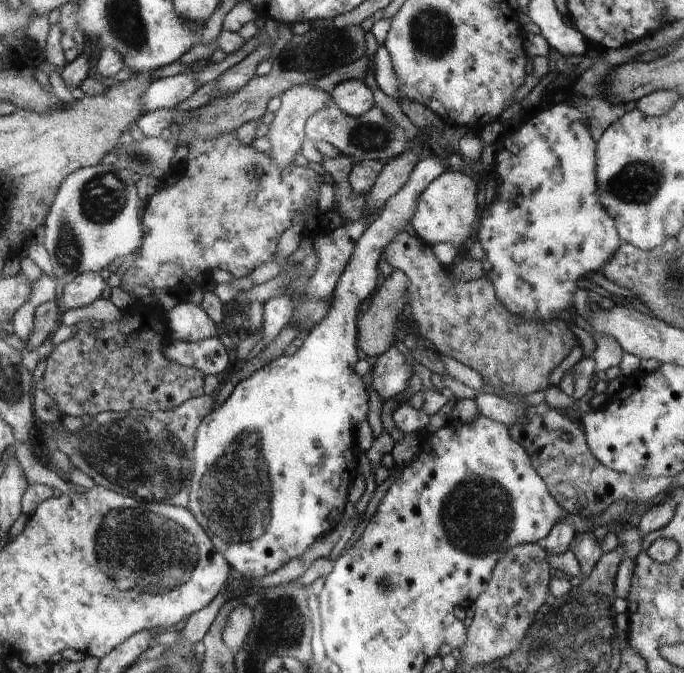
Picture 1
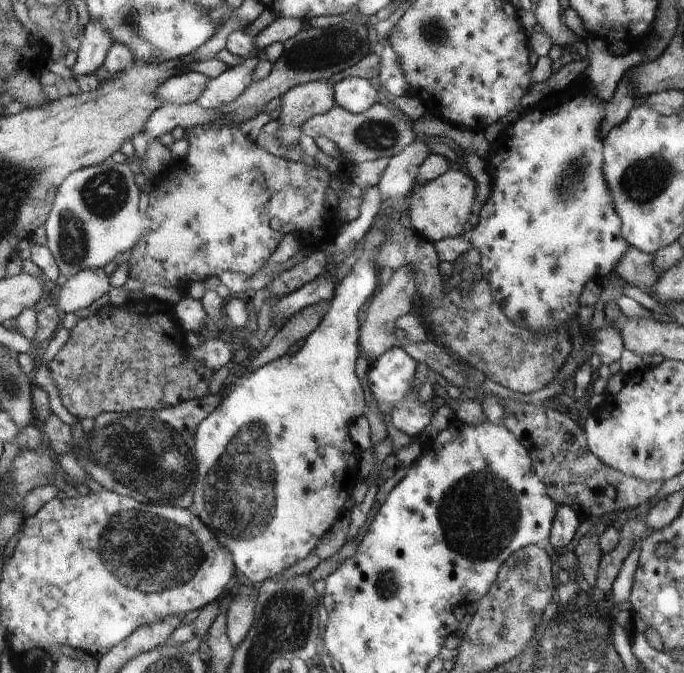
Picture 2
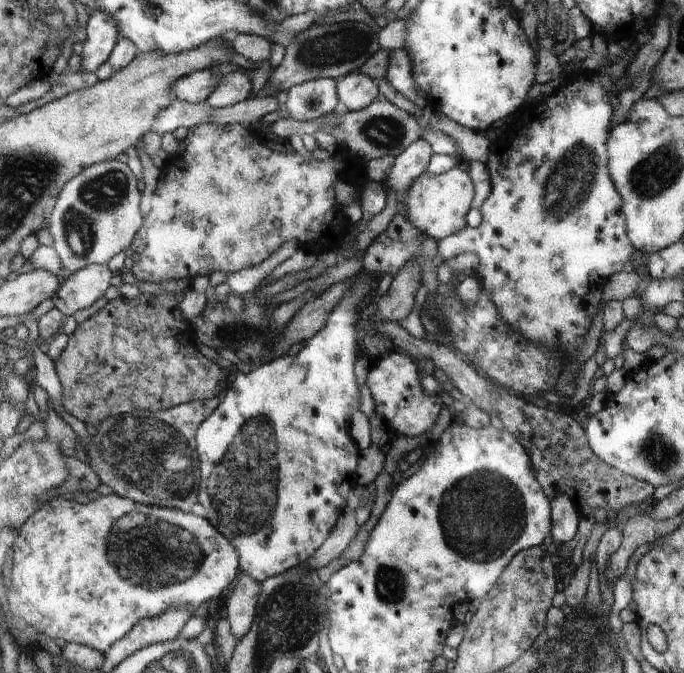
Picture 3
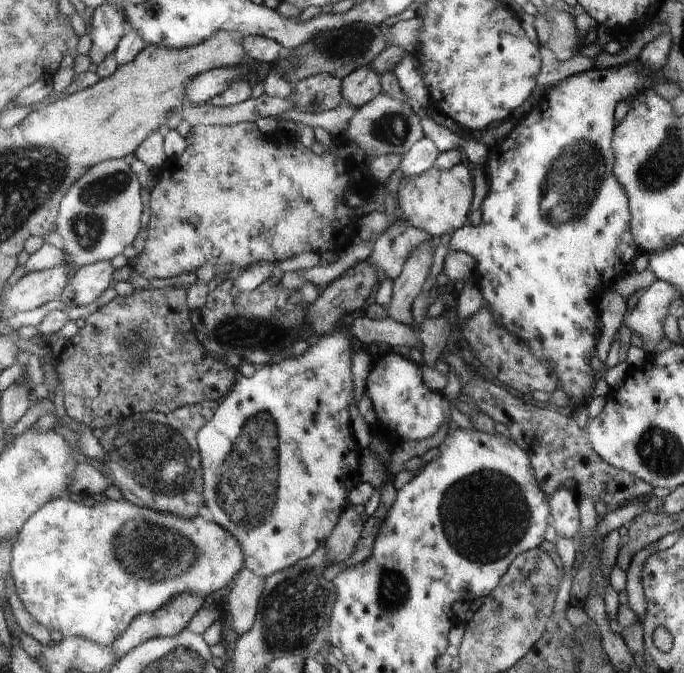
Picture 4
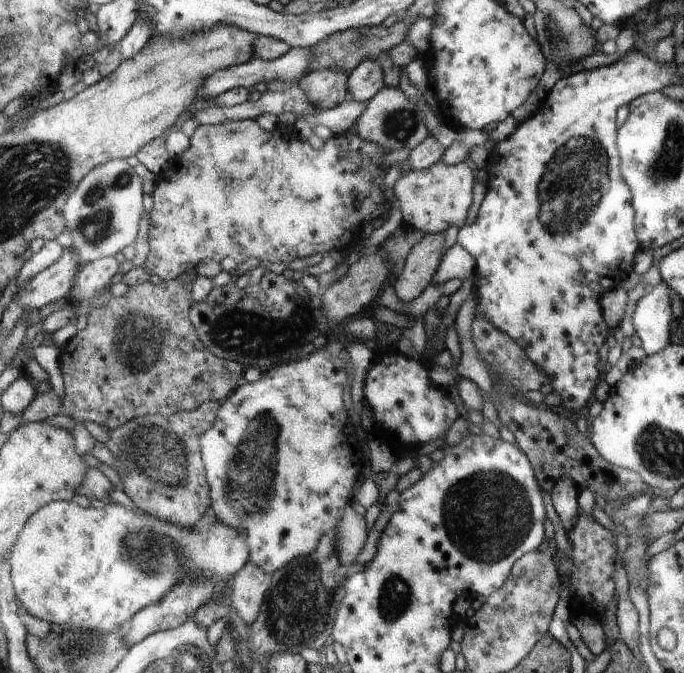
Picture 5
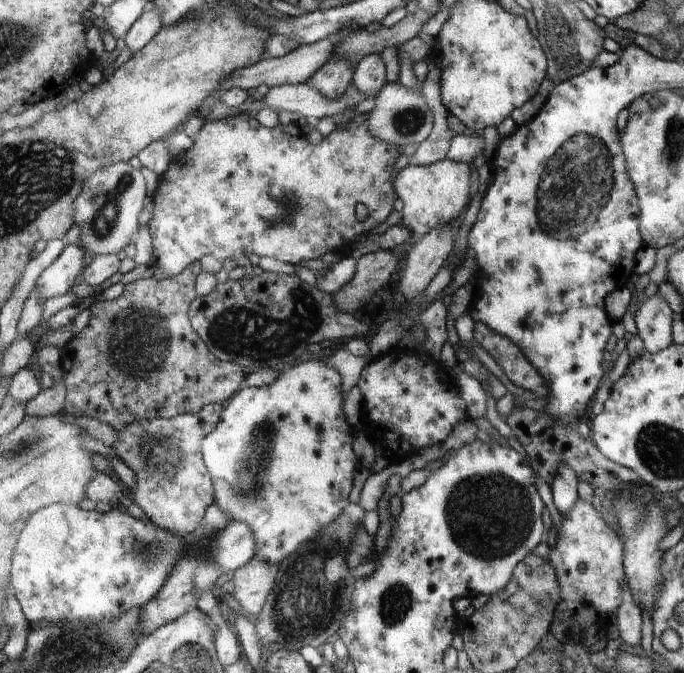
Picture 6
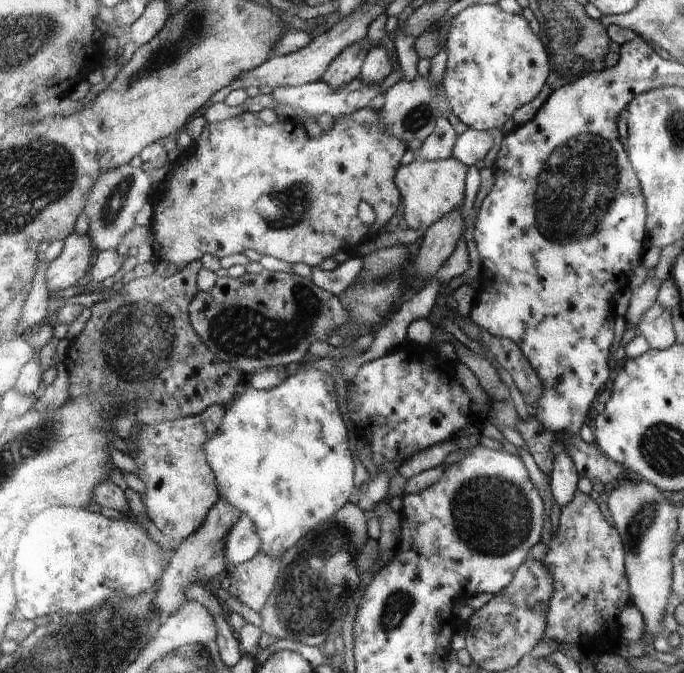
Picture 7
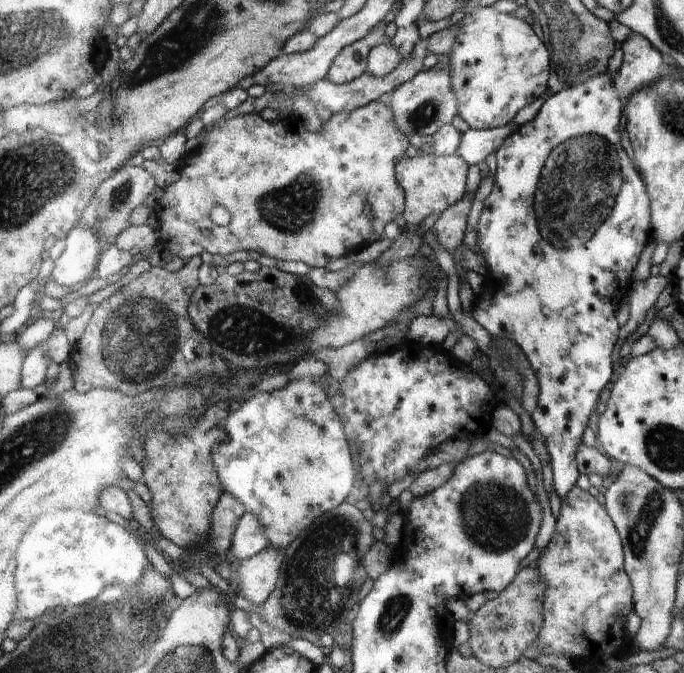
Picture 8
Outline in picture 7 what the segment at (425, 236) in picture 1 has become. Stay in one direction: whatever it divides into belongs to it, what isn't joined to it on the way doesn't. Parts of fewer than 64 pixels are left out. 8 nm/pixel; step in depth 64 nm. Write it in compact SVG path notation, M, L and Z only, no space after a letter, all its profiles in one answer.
M448 157L429 161L415 158L407 165L400 165L395 174L395 185L403 194L403 223L406 227L417 229L419 226L430 226L440 217L446 216L448 210L462 202L464 184L468 168L460 159Z

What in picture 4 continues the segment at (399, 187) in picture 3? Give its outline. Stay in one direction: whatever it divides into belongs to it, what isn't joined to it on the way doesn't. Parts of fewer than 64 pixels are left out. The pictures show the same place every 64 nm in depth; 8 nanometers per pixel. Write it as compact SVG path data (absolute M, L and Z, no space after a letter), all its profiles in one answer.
M425 136L422 137L415 145L412 145L411 149L403 156L399 166L403 172L402 181L428 170L433 166L434 161L440 153L431 139Z

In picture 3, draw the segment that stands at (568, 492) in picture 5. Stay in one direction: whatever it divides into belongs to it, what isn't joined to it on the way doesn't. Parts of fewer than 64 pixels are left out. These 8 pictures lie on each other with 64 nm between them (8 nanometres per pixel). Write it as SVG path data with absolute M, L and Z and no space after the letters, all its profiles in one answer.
M559 494L552 505L553 510L553 542L564 546L572 540L579 530L581 514L575 507L575 503L568 495Z

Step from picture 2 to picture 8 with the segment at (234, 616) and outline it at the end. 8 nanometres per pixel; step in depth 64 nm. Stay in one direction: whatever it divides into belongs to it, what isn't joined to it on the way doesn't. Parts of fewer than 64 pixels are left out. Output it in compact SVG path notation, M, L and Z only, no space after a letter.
M268 546L254 557L237 562L239 593L255 605L263 604L275 587L285 549Z

